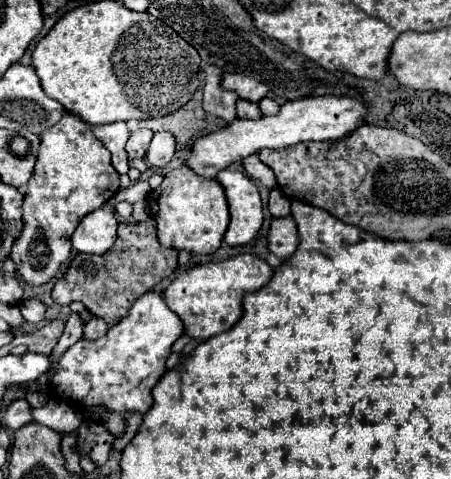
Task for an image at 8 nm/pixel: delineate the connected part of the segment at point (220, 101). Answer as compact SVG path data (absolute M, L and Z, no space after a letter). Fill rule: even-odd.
M204 67L206 79L204 79L204 111L220 117L224 123L232 123L234 119L238 119L236 115L236 101L238 95L232 91L224 91L220 89L220 81L222 81L222 71L218 67Z

